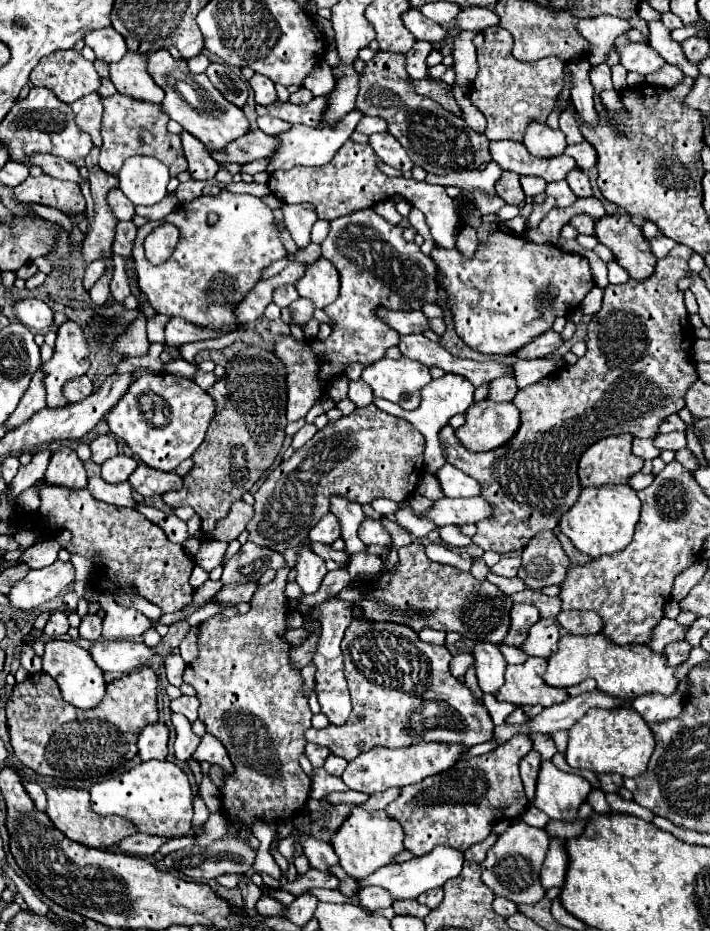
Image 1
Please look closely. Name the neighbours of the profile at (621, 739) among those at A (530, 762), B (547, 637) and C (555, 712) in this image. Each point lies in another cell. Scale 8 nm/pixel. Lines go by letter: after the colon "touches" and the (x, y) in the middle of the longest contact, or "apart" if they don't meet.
A: apart
B: apart
C: touches (599, 708)

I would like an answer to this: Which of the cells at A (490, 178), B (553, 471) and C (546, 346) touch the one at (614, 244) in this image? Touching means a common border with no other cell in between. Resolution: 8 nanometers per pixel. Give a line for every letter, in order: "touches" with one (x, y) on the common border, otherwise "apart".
A: apart
B: touches (647, 277)
C: apart

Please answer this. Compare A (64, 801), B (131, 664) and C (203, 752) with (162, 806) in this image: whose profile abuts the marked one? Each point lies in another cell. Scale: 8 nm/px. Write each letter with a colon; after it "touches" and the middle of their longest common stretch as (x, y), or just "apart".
A: touches (110, 815)
B: apart
C: apart

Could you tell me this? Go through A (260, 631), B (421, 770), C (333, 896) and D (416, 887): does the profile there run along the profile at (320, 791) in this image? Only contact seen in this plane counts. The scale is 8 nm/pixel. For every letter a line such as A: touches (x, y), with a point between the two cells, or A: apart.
A: touches (310, 788)
B: touches (344, 783)
C: apart
D: apart

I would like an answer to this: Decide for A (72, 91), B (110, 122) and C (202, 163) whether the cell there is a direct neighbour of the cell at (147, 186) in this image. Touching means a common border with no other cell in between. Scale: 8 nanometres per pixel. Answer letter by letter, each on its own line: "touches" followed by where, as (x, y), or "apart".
A: apart
B: touches (146, 155)
C: apart

